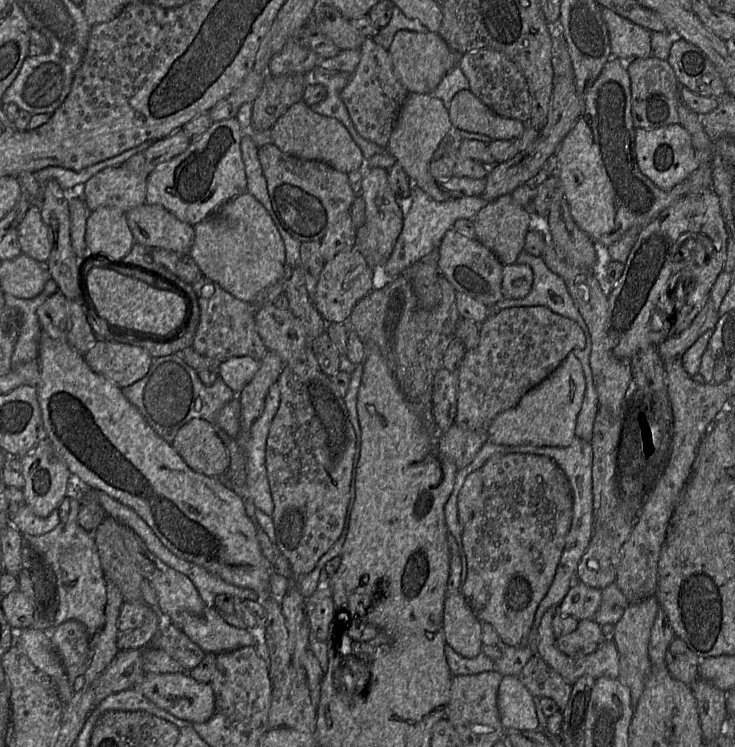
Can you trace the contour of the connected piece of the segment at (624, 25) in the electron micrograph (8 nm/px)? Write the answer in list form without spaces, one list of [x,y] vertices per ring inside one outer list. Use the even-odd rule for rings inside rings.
[[[601,7],[601,15],[608,30],[612,57],[629,62],[652,55],[649,30],[606,7]]]

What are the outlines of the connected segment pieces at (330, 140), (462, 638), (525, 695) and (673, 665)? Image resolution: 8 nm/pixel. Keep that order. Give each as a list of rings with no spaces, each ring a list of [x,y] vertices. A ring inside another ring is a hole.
[[[302,101],[293,104],[271,127],[271,140],[288,155],[324,162],[344,173],[364,170],[366,163],[359,146],[339,120],[314,112]]]
[[[461,590],[444,599],[443,629],[446,643],[460,655],[474,658],[481,652],[481,621]]]
[[[503,676],[498,689],[498,708],[505,729],[538,730],[534,697],[517,676]]]
[[[675,637],[666,652],[667,669],[671,676],[692,687],[698,676],[698,663],[700,658],[687,644]]]

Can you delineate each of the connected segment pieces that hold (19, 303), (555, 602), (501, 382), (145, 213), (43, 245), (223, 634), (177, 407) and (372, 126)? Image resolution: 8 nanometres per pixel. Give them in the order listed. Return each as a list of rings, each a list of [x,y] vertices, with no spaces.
[[[50,279],[43,291],[36,297],[22,299],[4,293],[5,307],[16,308],[22,315],[22,327],[19,340],[11,359],[11,369],[37,359],[42,329],[37,309],[45,300],[58,291],[56,282]]]
[[[575,437],[572,443],[567,447],[549,447],[549,446],[533,446],[533,445],[498,445],[487,440],[481,447],[474,460],[462,469],[458,469],[454,489],[444,506],[445,521],[448,531],[454,536],[458,543],[460,556],[466,556],[463,548],[462,529],[458,519],[458,494],[469,474],[479,470],[494,455],[505,455],[510,453],[536,454],[549,457],[552,459],[566,474],[572,488],[573,493],[573,518],[566,536],[565,546],[559,560],[553,581],[541,602],[539,603],[534,621],[529,632],[526,644],[534,653],[537,653],[538,644],[538,627],[544,613],[550,608],[558,608],[570,588],[577,581],[577,569],[582,555],[588,547],[593,534],[593,491],[592,491],[592,466],[593,466],[593,449],[590,441],[585,441],[579,437]]]
[[[512,307],[491,313],[480,324],[478,347],[466,352],[460,366],[455,422],[471,430],[488,431],[498,414],[516,406],[530,389],[551,375],[573,349],[583,349],[585,344],[585,334],[575,321],[558,315],[547,307]]]
[[[144,203],[126,213],[136,243],[147,248],[163,248],[189,254],[194,227],[179,220],[161,205]]]
[[[31,205],[16,228],[21,254],[46,263],[52,249],[51,235],[42,220],[40,208]]]
[[[207,604],[199,615],[191,613],[179,615],[174,624],[206,653],[220,653],[256,645],[254,630],[228,624],[211,604]]]
[[[180,354],[153,357],[145,377],[122,388],[122,392],[155,433],[171,445],[178,430],[192,419],[201,418],[214,424],[220,410],[237,395],[220,376],[213,385],[204,385],[198,372],[190,367]]]
[[[366,38],[359,50],[360,62],[340,96],[357,132],[363,138],[387,148],[399,111],[410,92],[395,75],[388,50],[372,38]]]

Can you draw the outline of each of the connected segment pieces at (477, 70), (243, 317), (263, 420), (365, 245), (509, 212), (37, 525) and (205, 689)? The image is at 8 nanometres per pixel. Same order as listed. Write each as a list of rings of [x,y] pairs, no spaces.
[[[479,49],[460,55],[458,64],[471,92],[491,110],[506,118],[529,121],[531,105],[528,85],[517,65],[506,55],[493,49]]]
[[[205,275],[193,283],[192,288],[200,310],[192,348],[204,358],[218,361],[239,356],[250,356],[260,361],[268,349],[256,329],[254,306],[234,297]]]
[[[277,381],[269,387],[267,392],[264,408],[259,417],[252,424],[250,438],[245,446],[246,453],[246,480],[243,485],[235,485],[228,482],[225,475],[219,476],[231,490],[233,490],[242,499],[251,499],[254,505],[267,515],[272,516],[274,511],[274,503],[271,496],[270,485],[266,469],[266,442],[272,424],[280,405],[280,388]]]
[[[380,167],[365,168],[360,193],[365,203],[365,220],[356,229],[353,249],[358,250],[372,268],[383,267],[390,258],[402,230],[406,212],[405,201],[396,198],[388,183],[388,171]]]
[[[505,194],[488,203],[473,221],[477,239],[496,254],[505,266],[515,263],[523,251],[530,218],[531,213],[526,207],[518,205],[511,194]]]
[[[10,502],[9,519],[22,535],[39,536],[53,530],[60,522],[58,508],[49,516],[36,516],[24,503]]]
[[[187,672],[166,674],[146,673],[137,688],[158,707],[168,711],[179,719],[191,723],[204,723],[214,713],[215,697],[212,686],[210,683],[196,681]]]

